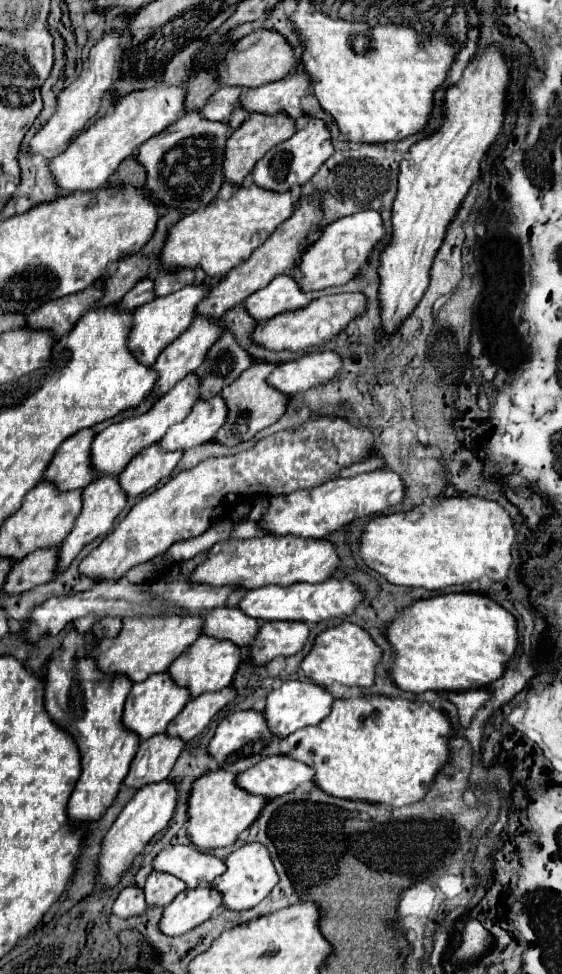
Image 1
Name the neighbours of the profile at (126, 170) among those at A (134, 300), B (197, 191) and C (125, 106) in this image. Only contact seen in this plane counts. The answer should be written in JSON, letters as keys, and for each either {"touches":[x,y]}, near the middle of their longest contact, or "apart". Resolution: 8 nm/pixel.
{"A":"apart","B":{"touches":[143,167]},"C":{"touches":[120,163]}}

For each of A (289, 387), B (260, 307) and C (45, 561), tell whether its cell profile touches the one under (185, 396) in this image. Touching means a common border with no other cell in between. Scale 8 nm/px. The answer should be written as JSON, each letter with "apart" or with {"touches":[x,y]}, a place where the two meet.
{"A":"apart","B":"apart","C":"apart"}

